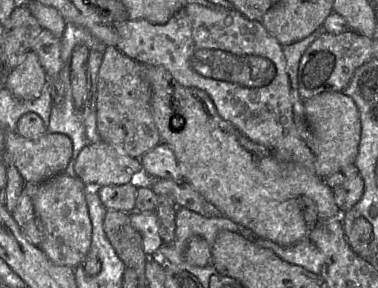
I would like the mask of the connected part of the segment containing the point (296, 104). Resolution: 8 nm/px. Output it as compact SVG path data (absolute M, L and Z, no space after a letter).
M323 27L311 33L306 38L283 46L283 54L286 59L286 71L291 84L291 98L295 114L303 113L303 100L298 91L298 69L301 58L306 49L322 34Z

